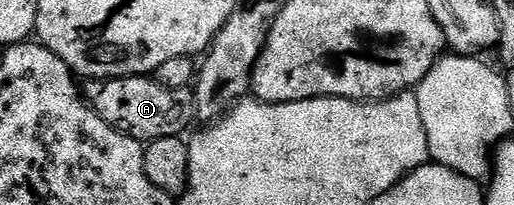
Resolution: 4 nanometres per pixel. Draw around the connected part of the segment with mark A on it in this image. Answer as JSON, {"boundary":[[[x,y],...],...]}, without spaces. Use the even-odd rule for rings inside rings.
{"boundary":[[[129,75],[123,79],[87,82],[84,87],[84,98],[100,118],[108,121],[108,125],[112,125],[118,131],[123,131],[125,135],[131,135],[133,139],[142,140],[143,144],[152,143],[154,140],[164,137],[185,136],[190,122],[193,124],[196,119],[193,90],[168,89],[163,83],[158,82],[157,78],[145,75]]]}

